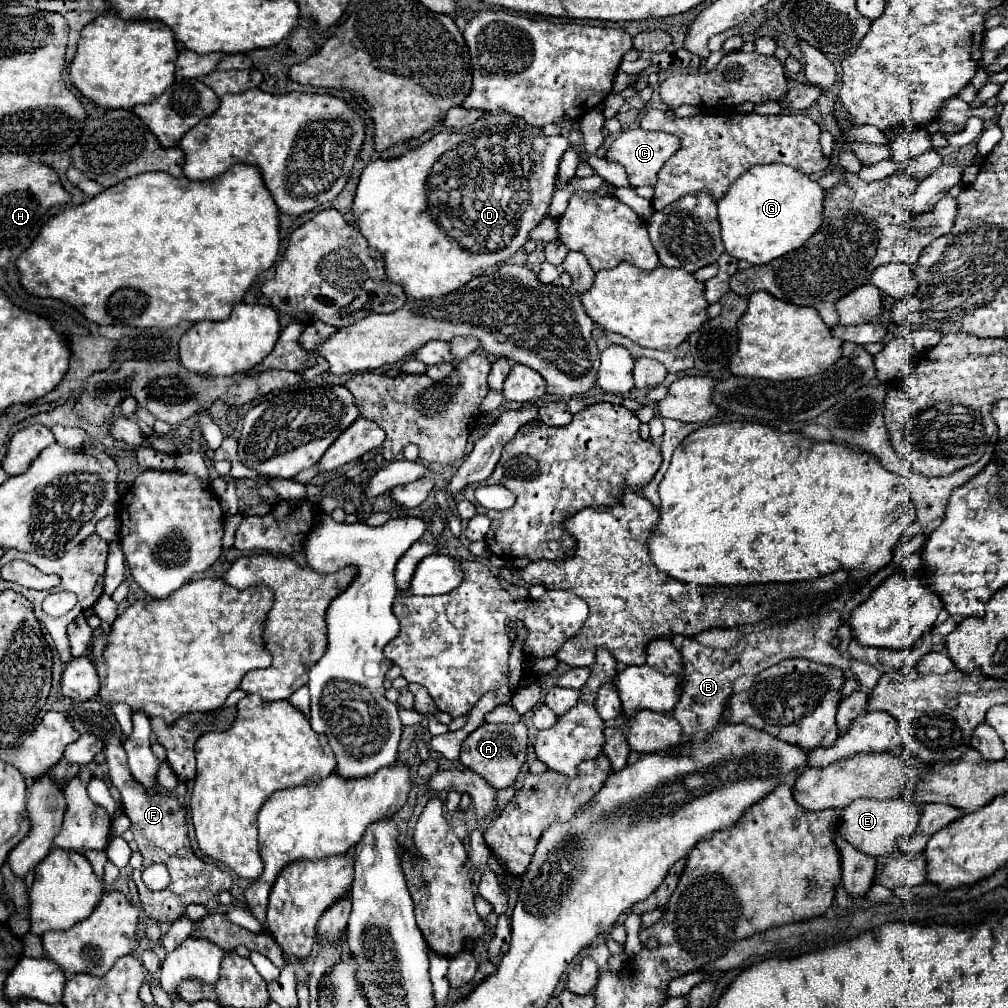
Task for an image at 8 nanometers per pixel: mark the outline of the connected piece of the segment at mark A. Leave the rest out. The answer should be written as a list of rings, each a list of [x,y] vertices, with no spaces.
[[[523,719],[515,725],[491,725],[491,723],[483,723],[479,729],[475,729],[461,747],[461,755],[459,761],[469,767],[475,769],[475,773],[479,773],[481,777],[485,777],[495,789],[503,789],[515,783],[519,767],[523,765],[527,755],[527,725],[523,723]]]

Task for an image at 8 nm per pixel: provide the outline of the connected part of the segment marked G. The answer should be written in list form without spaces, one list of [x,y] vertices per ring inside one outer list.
[[[753,165],[717,201],[725,251],[751,265],[765,265],[799,249],[821,225],[825,189],[789,165]]]

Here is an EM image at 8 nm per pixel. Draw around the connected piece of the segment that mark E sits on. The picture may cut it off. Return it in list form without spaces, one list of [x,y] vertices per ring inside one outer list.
[[[903,797],[887,799],[887,801],[875,801],[875,799],[857,799],[847,809],[841,811],[839,819],[839,835],[847,839],[855,849],[867,853],[867,855],[889,855],[895,849],[895,839],[915,831],[919,825],[919,807],[915,803],[907,803]]]

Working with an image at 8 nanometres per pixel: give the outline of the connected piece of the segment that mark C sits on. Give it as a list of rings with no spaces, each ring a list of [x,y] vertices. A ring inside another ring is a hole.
[[[641,127],[637,129],[627,129],[623,133],[619,133],[619,137],[609,145],[605,159],[609,163],[619,163],[625,167],[627,177],[631,187],[639,187],[639,185],[649,185],[653,187],[657,181],[657,173],[659,169],[665,165],[665,161],[681,147],[679,139],[675,135],[669,133],[653,133],[653,131],[643,131]]]

